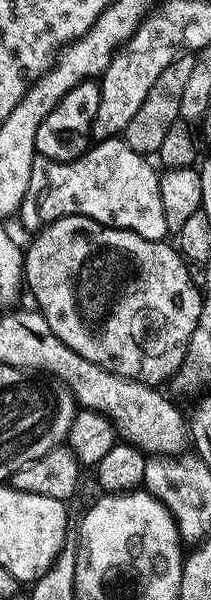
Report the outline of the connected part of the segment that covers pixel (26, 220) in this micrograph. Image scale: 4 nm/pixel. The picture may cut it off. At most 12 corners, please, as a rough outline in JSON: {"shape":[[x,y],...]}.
{"shape":[[122,137],[35,157],[17,218],[168,237],[159,174]]}

